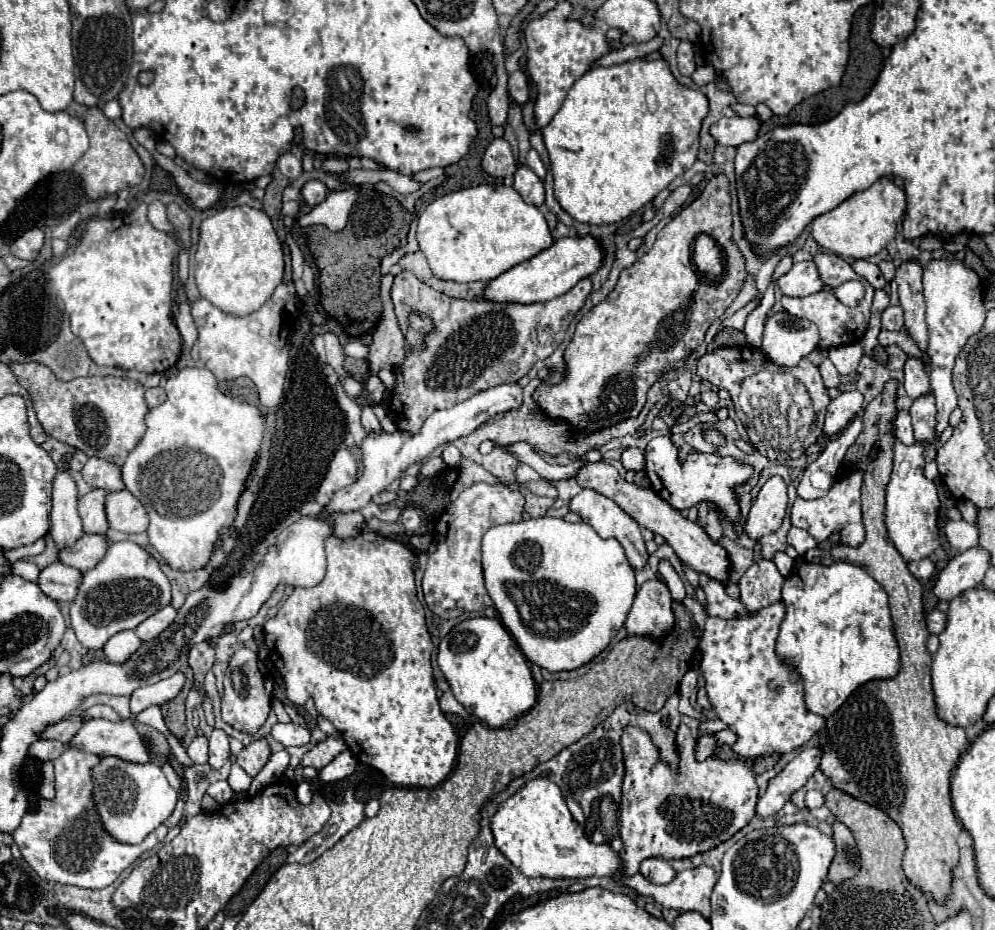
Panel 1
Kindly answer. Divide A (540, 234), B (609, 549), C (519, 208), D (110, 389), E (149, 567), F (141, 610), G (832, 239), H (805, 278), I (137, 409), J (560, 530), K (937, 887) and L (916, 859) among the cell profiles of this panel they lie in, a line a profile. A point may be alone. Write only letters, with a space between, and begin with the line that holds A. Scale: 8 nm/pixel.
A C
B J
D I
E F
G
H
K L

